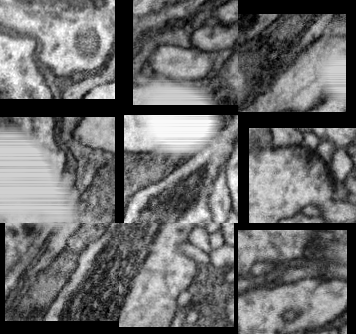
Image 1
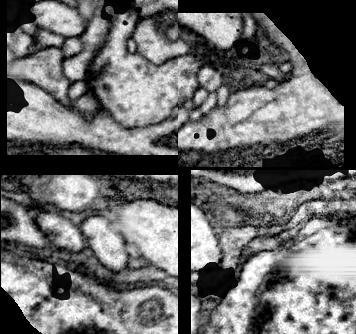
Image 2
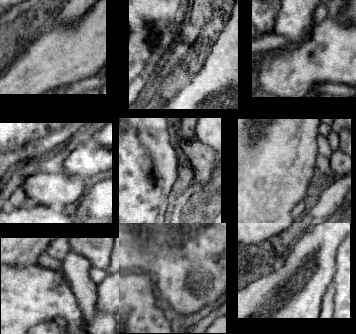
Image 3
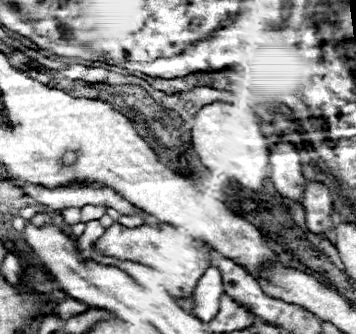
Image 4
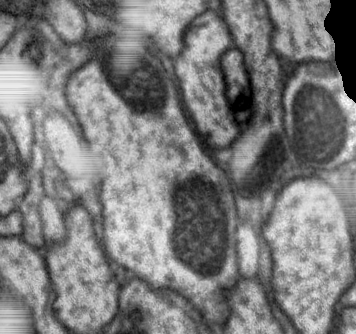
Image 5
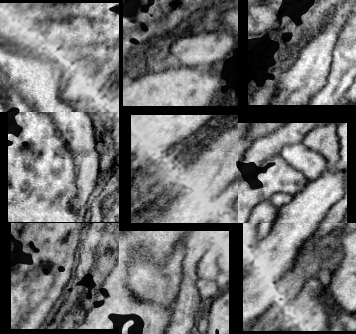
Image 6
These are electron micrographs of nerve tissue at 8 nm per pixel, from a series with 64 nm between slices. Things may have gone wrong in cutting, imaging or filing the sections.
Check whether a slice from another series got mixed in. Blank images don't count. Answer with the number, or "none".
5

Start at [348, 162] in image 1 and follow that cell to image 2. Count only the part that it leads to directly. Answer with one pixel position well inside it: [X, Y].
[71, 45]

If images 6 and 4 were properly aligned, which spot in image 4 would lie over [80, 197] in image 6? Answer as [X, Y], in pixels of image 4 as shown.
[142, 66]

